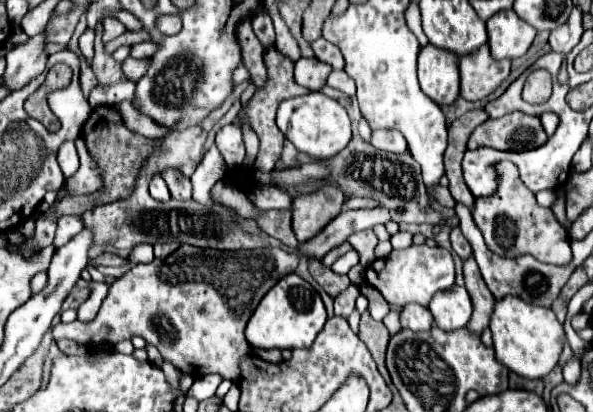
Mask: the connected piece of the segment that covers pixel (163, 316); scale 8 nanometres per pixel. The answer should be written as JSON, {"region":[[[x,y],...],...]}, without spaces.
{"region":[[[383,208],[343,210],[317,236],[299,244],[297,252],[285,252],[281,248],[233,252],[181,244],[167,258],[155,258],[151,264],[133,266],[109,286],[109,294],[95,320],[57,324],[51,330],[53,340],[59,342],[67,338],[83,346],[95,346],[103,340],[117,344],[131,336],[141,336],[185,374],[219,374],[235,382],[239,378],[239,358],[251,352],[243,330],[261,298],[285,274],[295,272],[301,258],[321,260],[329,250],[343,244],[347,234],[385,222],[389,222],[389,214]]]}

